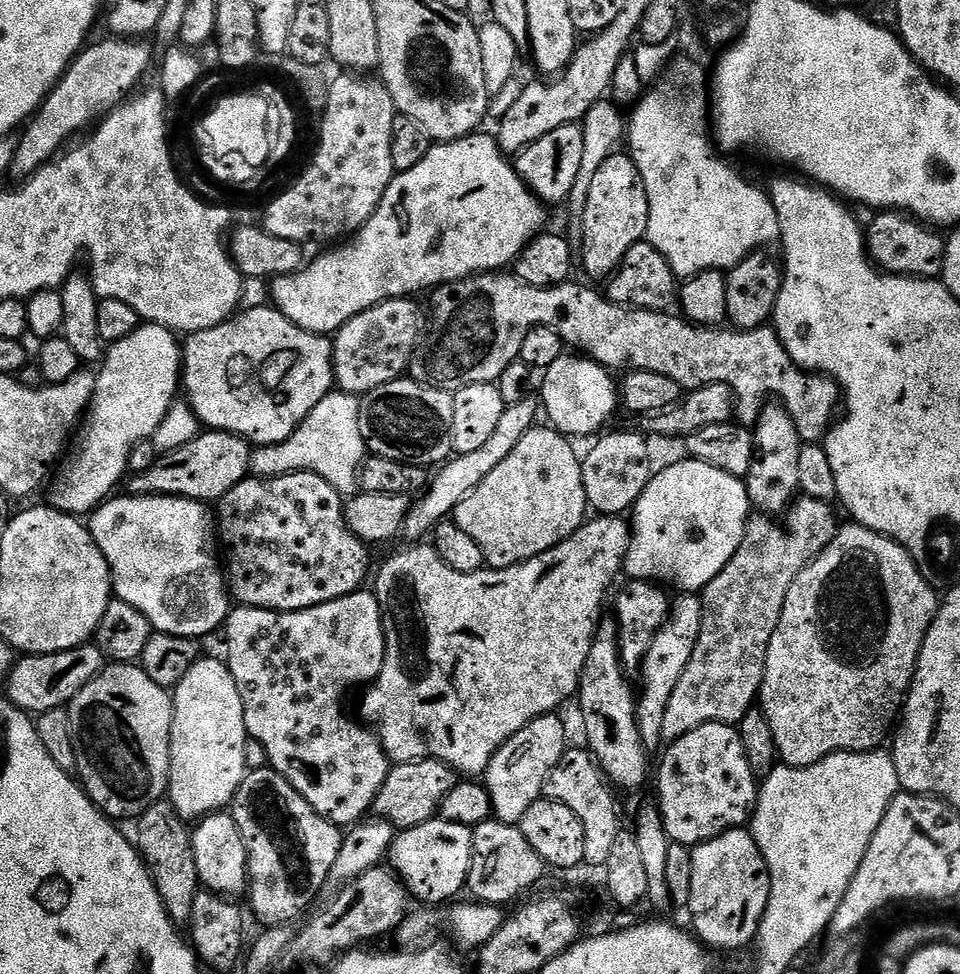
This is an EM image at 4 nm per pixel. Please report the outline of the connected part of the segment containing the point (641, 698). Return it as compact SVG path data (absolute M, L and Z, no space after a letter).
M680 594L671 601L668 620L658 630L654 642L650 642L650 650L646 654L644 664L638 673L644 679L644 689L639 689L636 701L636 721L644 747L648 750L659 749L662 744L662 722L666 719L666 706L670 702L670 694L674 694L674 686L678 686L678 678L682 678L682 670L686 670L686 662L690 662L690 654L694 654L694 646L698 646L698 634L702 634L702 602L696 594Z

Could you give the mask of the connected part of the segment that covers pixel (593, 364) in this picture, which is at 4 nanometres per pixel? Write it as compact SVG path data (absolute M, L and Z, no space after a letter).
M565 354L545 369L542 382L543 409L550 418L549 423L556 431L569 438L597 435L600 429L619 409L619 389L617 381L612 380L611 371L601 367L595 360L585 356Z

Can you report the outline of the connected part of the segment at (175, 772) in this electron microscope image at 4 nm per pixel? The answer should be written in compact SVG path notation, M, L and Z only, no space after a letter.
M223 659L197 660L172 697L172 765L166 796L183 821L199 822L231 805L249 771L246 764L248 740L242 694L238 694L227 663Z

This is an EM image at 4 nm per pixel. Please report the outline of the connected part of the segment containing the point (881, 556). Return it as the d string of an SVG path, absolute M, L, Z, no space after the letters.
M848 522L845 528L843 525L830 546L826 546L826 550L822 550L822 554L818 554L818 558L814 558L814 562L810 562L810 566L806 566L806 570L802 570L798 578L794 578L794 586L790 586L790 594L786 594L786 606L782 606L782 618L774 630L774 638L770 638L764 684L760 687L758 697L759 707L763 708L766 714L766 722L770 722L770 730L774 730L776 755L781 765L789 768L809 768L835 752L871 752L879 749L884 739L889 739L901 715L904 701L908 698L908 692L912 689L922 642L942 603L941 597L936 597L936 591L934 585L920 573L915 558L902 545L855 522Z

